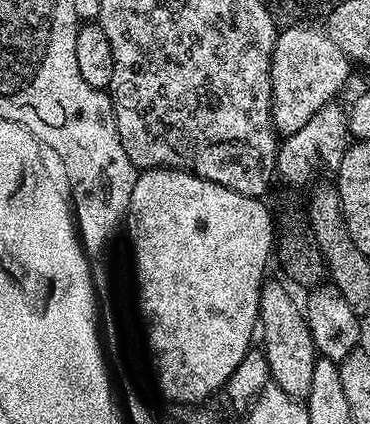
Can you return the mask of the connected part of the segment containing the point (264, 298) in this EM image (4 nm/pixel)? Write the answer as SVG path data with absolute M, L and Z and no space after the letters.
M264 281L259 292L257 326L261 334L263 330L261 349L269 364L270 381L290 398L305 400L309 396L309 388L313 385L313 368L317 351L300 303L299 306L295 303L294 296L281 283Z

